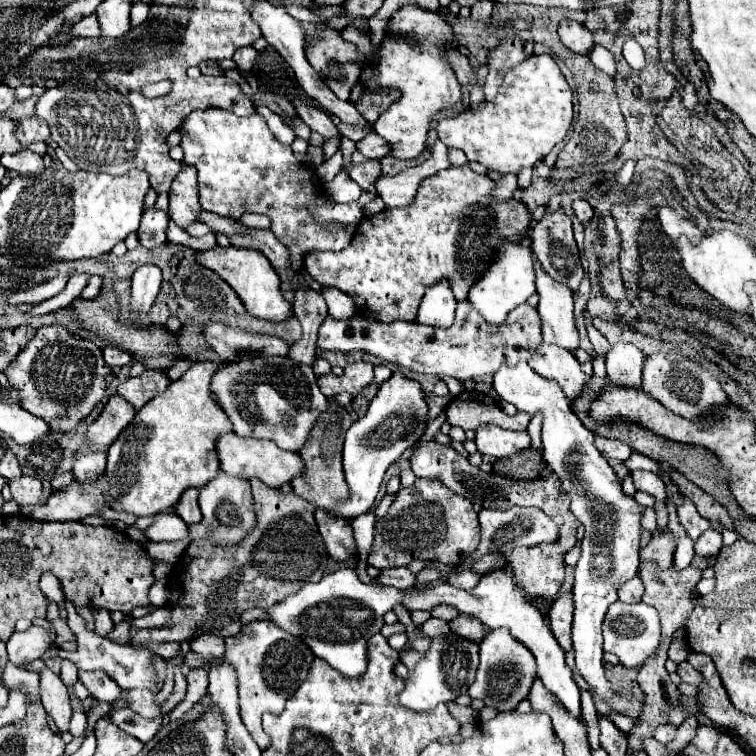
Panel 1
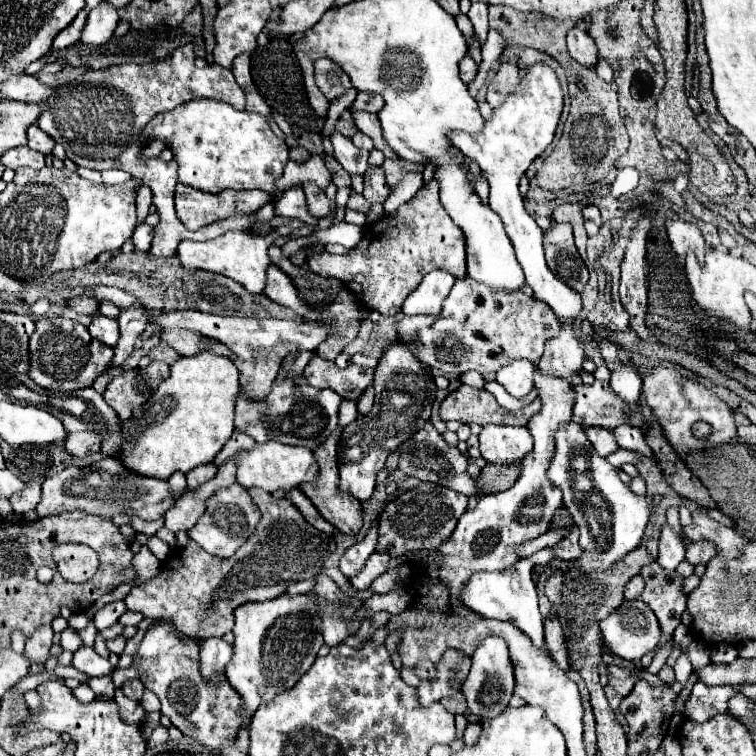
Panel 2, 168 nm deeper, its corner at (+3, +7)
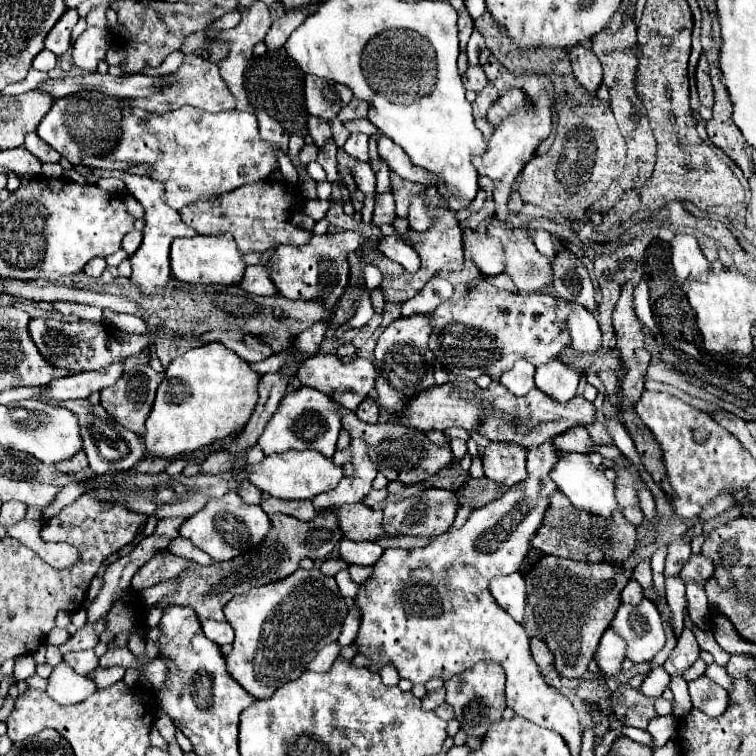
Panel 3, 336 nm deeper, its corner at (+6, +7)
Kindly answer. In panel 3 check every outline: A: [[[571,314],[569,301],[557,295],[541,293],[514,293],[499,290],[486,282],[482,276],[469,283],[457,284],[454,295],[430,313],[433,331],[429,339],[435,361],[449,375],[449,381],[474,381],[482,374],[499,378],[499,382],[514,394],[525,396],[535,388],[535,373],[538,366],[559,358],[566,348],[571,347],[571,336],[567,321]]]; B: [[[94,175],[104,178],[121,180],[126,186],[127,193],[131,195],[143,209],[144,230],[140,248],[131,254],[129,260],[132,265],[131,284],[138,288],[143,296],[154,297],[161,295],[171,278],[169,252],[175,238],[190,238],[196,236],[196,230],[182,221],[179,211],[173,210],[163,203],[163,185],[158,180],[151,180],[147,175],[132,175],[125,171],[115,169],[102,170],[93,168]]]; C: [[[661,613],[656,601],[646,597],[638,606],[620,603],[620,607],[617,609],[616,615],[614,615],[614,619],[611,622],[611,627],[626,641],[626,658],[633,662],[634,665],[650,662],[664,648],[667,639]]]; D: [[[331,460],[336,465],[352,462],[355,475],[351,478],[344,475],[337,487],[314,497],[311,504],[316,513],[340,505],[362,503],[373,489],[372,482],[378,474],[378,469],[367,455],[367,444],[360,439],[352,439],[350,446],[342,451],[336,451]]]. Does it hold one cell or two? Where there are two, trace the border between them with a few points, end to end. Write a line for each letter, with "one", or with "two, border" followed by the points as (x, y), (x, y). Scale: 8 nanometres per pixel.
A: two, border (536, 367), (526, 359), (520, 358), (500, 377)
B: one
C: one
D: one

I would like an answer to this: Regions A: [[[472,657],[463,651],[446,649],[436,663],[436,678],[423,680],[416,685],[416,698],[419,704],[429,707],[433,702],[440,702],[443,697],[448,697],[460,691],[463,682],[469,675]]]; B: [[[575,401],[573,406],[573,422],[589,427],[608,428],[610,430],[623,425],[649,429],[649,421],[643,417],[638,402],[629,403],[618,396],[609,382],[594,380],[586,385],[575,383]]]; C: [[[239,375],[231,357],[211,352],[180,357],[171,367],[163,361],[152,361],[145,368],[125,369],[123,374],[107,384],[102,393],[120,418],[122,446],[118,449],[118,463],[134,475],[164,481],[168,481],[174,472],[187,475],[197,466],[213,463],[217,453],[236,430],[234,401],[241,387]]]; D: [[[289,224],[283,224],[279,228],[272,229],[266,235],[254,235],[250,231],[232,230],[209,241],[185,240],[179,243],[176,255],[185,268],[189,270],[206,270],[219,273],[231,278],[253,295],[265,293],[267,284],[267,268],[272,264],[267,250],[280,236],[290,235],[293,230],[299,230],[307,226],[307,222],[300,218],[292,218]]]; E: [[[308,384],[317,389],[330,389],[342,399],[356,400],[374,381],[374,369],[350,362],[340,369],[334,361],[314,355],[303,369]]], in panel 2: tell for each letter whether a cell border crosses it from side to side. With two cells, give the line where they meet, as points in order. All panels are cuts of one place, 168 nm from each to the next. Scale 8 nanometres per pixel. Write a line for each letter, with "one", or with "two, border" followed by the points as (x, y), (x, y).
A: one
B: one
C: two, border (170, 367), (168, 375), (149, 397), (135, 408), (127, 419), (120, 421)
D: one
E: one

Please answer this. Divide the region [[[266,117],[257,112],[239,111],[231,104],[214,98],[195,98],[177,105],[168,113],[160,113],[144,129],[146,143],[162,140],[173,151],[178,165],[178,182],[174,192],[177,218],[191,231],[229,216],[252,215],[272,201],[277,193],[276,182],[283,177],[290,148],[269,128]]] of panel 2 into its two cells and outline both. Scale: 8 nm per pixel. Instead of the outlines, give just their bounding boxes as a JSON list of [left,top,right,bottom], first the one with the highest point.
[[144,98,290,198],[174,182,273,231]]

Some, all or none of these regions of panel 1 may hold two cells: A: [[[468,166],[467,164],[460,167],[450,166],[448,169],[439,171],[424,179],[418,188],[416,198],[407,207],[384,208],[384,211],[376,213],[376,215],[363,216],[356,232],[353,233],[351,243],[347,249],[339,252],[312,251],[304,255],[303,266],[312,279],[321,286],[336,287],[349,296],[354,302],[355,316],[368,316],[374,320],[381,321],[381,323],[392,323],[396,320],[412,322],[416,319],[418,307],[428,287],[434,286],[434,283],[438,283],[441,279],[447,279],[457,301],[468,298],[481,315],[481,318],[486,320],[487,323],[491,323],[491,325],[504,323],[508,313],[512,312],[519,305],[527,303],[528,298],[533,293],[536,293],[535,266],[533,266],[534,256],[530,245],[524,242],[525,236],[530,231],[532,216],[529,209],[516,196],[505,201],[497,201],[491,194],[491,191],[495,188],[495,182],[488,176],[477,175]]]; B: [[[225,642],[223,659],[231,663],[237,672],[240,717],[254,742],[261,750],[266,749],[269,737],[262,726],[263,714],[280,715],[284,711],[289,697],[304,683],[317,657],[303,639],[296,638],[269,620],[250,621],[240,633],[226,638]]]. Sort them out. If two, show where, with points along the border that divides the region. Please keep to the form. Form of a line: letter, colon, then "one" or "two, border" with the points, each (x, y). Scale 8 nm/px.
A: two, border (524, 242), (518, 243), (505, 239), (497, 247), (487, 269), (470, 287), (467, 297)
B: one

